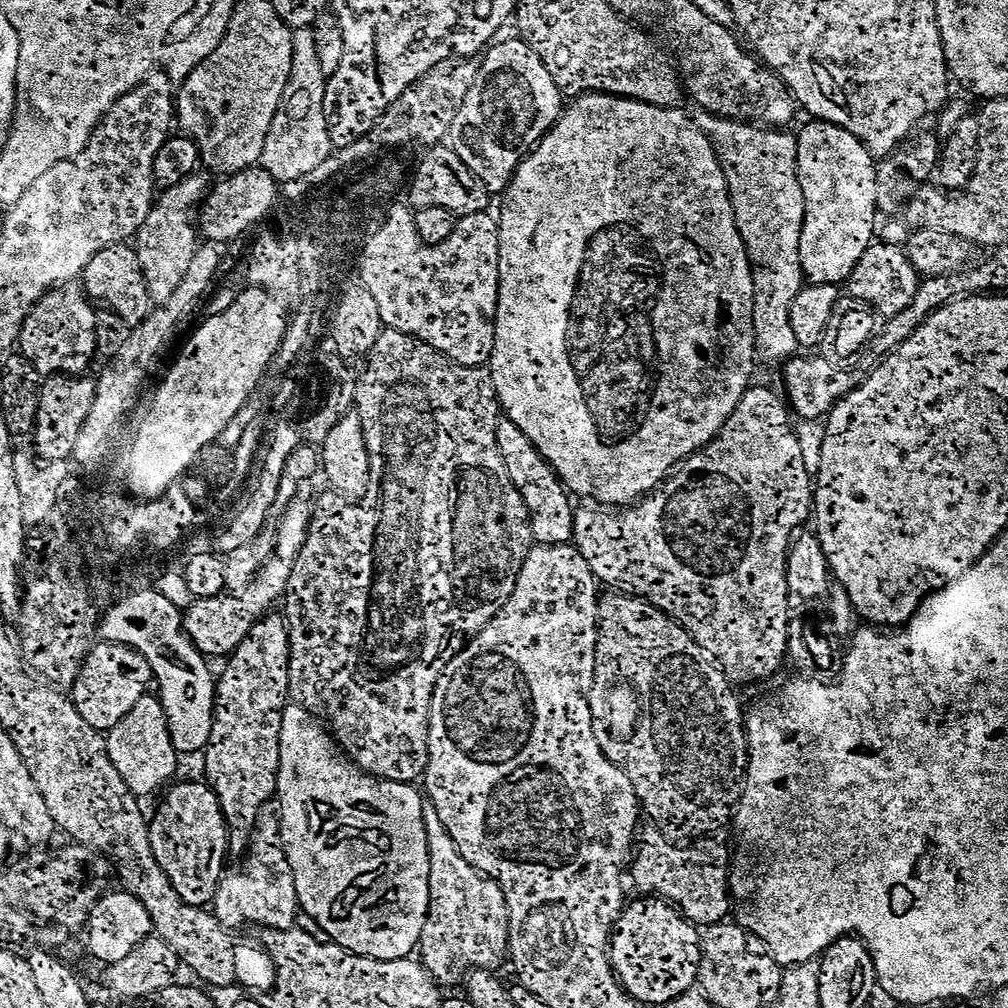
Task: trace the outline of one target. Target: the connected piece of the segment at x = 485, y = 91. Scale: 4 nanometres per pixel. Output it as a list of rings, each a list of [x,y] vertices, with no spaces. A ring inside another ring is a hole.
[[[523,38],[515,39],[504,40],[501,44],[493,43],[483,53],[481,69],[478,70],[474,86],[470,88],[470,94],[462,102],[462,110],[456,119],[456,128],[464,131],[465,142],[472,144],[473,150],[480,155],[471,157],[470,167],[492,194],[507,193],[508,186],[520,169],[521,162],[544,139],[544,135],[560,121],[566,107],[565,97],[554,82],[550,70],[542,62],[542,58]]]

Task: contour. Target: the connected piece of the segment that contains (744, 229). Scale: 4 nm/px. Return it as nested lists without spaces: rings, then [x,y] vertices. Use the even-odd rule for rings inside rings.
[[[703,110],[697,111],[694,122],[711,135],[712,145],[728,179],[728,193],[732,195],[732,205],[736,215],[736,225],[744,239],[748,260],[752,264],[754,278],[754,334],[756,335],[756,355],[761,361],[780,360],[787,362],[801,351],[798,338],[794,338],[794,326],[790,326],[790,306],[798,298],[806,281],[800,261],[800,243],[804,226],[804,195],[798,178],[798,146],[796,136],[788,130],[773,130],[768,126],[757,126],[752,122],[741,122],[713,116]]]

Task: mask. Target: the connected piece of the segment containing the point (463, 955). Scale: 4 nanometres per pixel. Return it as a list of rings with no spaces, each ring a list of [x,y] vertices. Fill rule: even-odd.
[[[436,855],[432,856],[432,877],[428,879],[428,885],[430,886],[430,902],[428,903],[428,917],[426,922],[422,926],[422,934],[420,935],[420,943],[418,945],[418,959],[424,968],[428,972],[428,975],[436,981],[437,985],[445,986],[444,984],[456,984],[465,979],[469,974],[477,970],[496,970],[496,967],[500,963],[505,963],[506,953],[508,952],[508,908],[504,905],[503,895],[496,894],[496,897],[492,897],[492,892],[487,888],[489,885],[485,883],[479,875],[468,874],[472,876],[463,876],[460,872],[447,872],[444,869],[444,860],[442,857]]]

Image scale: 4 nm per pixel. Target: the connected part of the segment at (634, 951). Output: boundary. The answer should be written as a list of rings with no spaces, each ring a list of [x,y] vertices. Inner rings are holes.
[[[640,898],[627,905],[610,941],[612,971],[620,987],[637,1005],[667,1006],[674,998],[693,991],[700,978],[701,933],[697,925],[685,920],[668,901]]]

